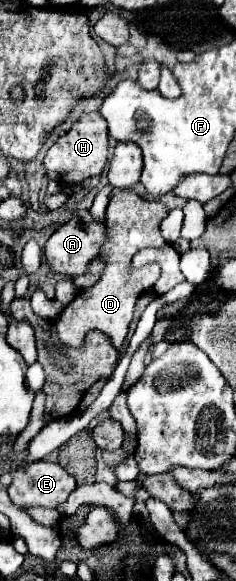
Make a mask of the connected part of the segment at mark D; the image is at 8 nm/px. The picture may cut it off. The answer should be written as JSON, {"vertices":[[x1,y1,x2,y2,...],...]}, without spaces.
{"vertices":[[117,190,117,194,109,200,107,206,107,242,101,250,105,272,93,288,87,288,81,294,77,294,77,298,69,306,65,306,61,316,55,320,55,328,63,344,71,344,72,347,79,348,87,332,99,330,111,340,111,344,117,350,123,346,137,298,157,282,157,274,149,274,149,278,147,276,137,278,137,272,129,268,131,256,145,246,167,244,167,240,163,240,159,232,159,224,167,214,169,208,161,202,145,200,135,190]]}

